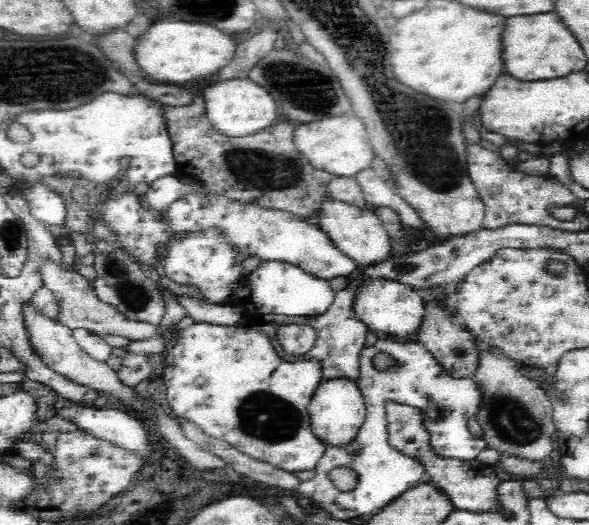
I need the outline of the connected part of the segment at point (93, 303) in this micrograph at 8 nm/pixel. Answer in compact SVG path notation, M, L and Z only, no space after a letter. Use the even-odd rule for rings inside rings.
M47 256L36 269L44 286L52 291L57 302L57 315L54 321L67 329L83 328L105 337L105 335L120 335L133 341L149 339L153 336L162 336L157 326L149 325L141 321L129 321L123 314L119 313L112 305L99 301L89 281L73 270L59 266Z

